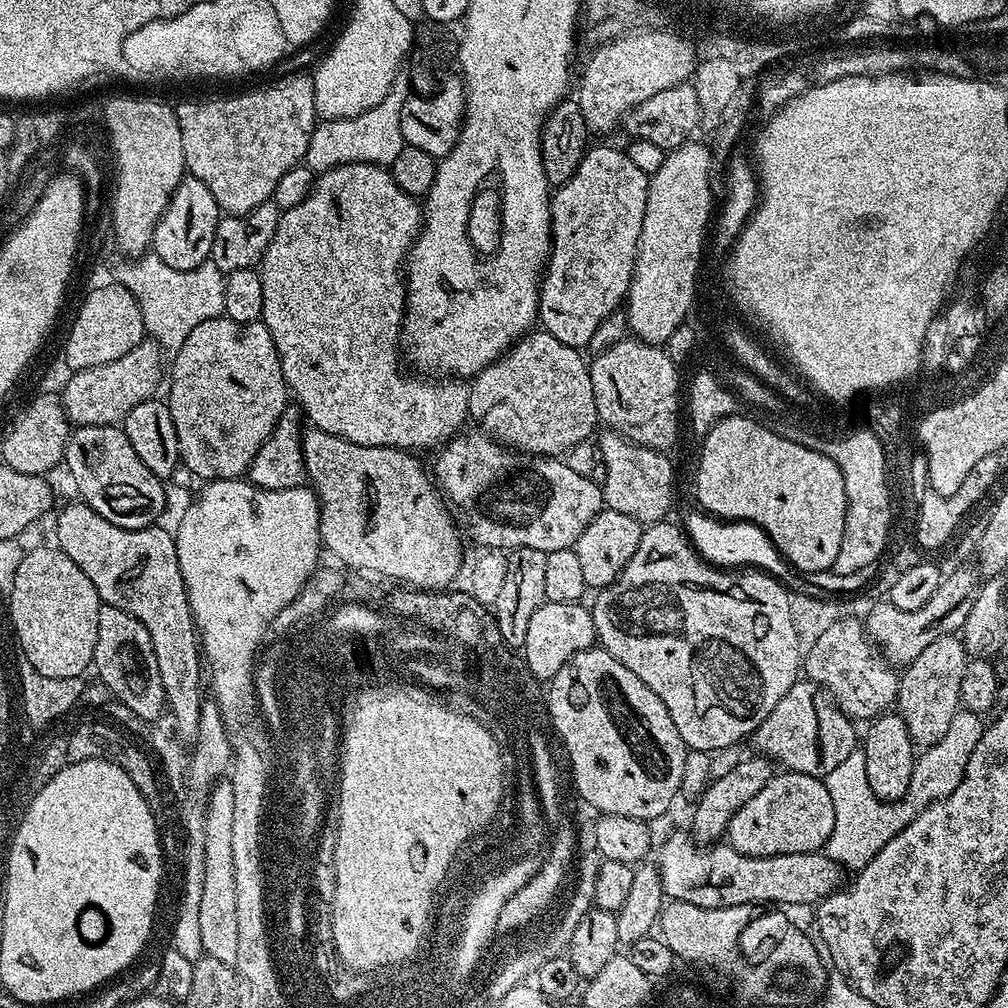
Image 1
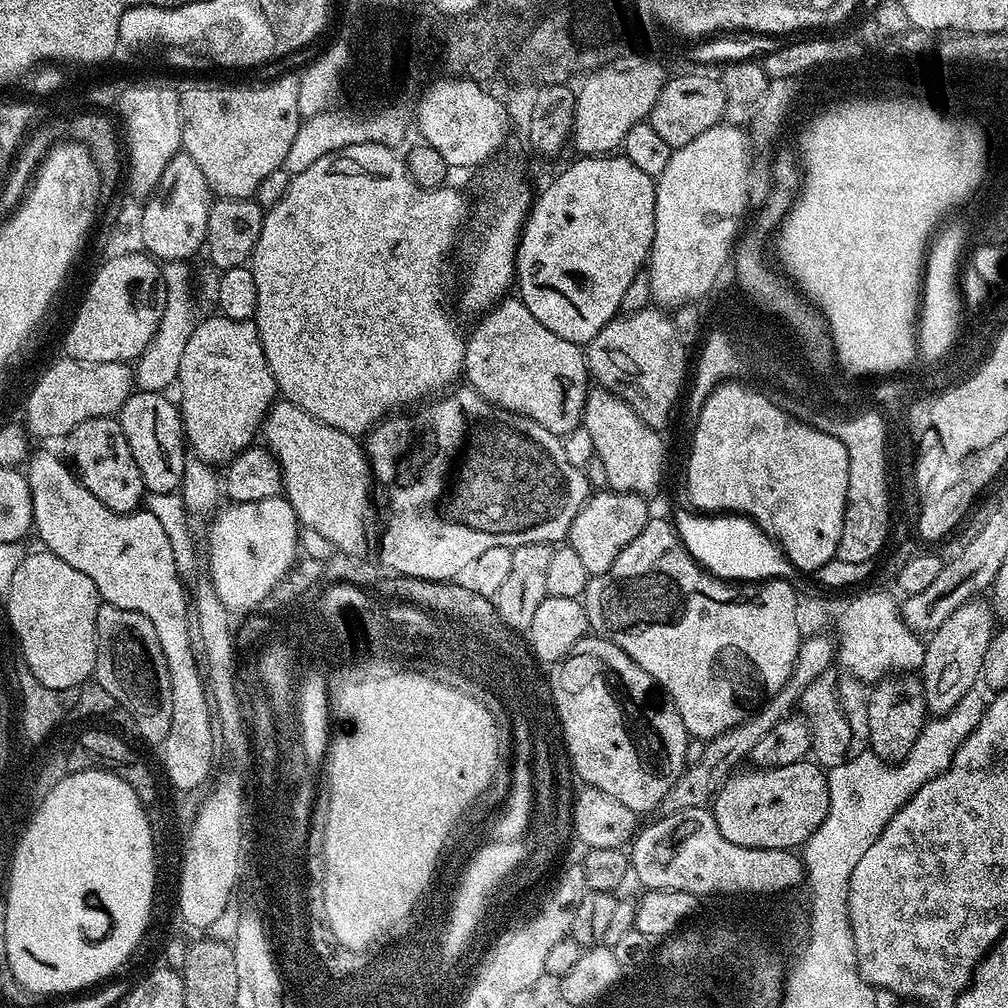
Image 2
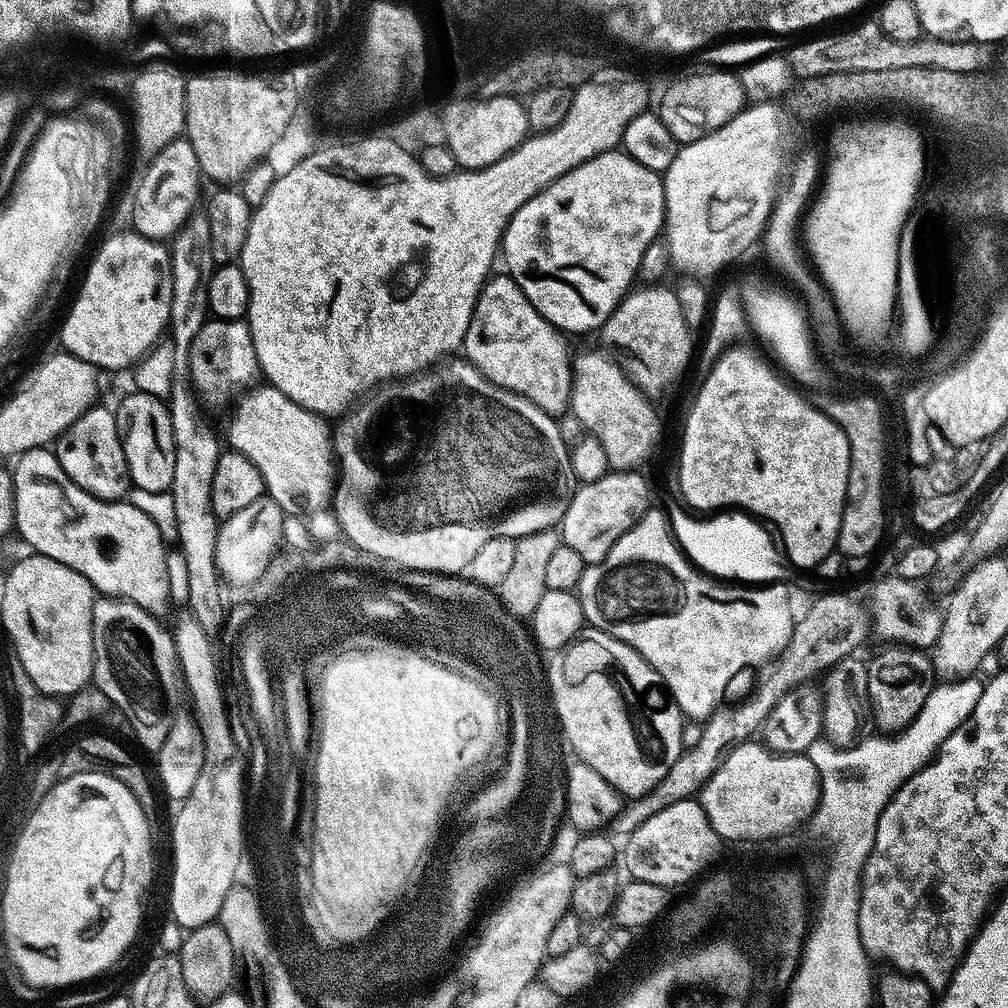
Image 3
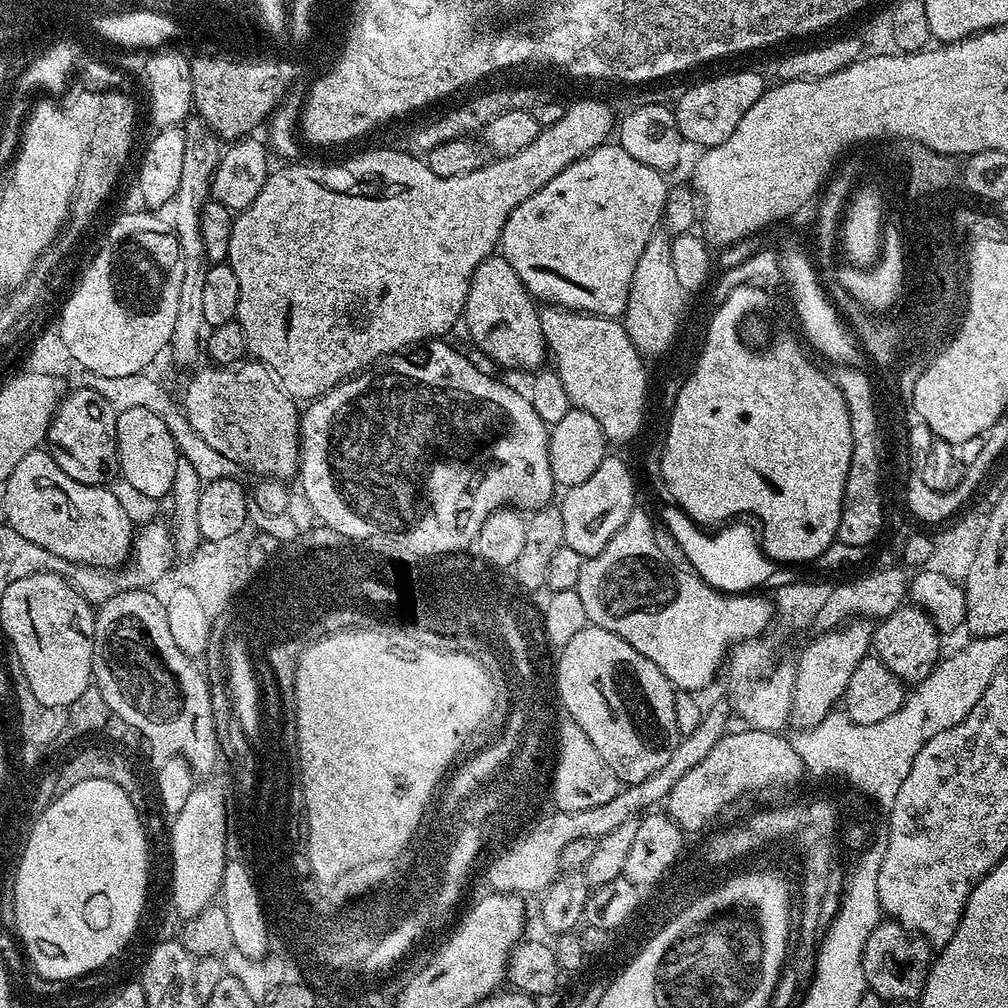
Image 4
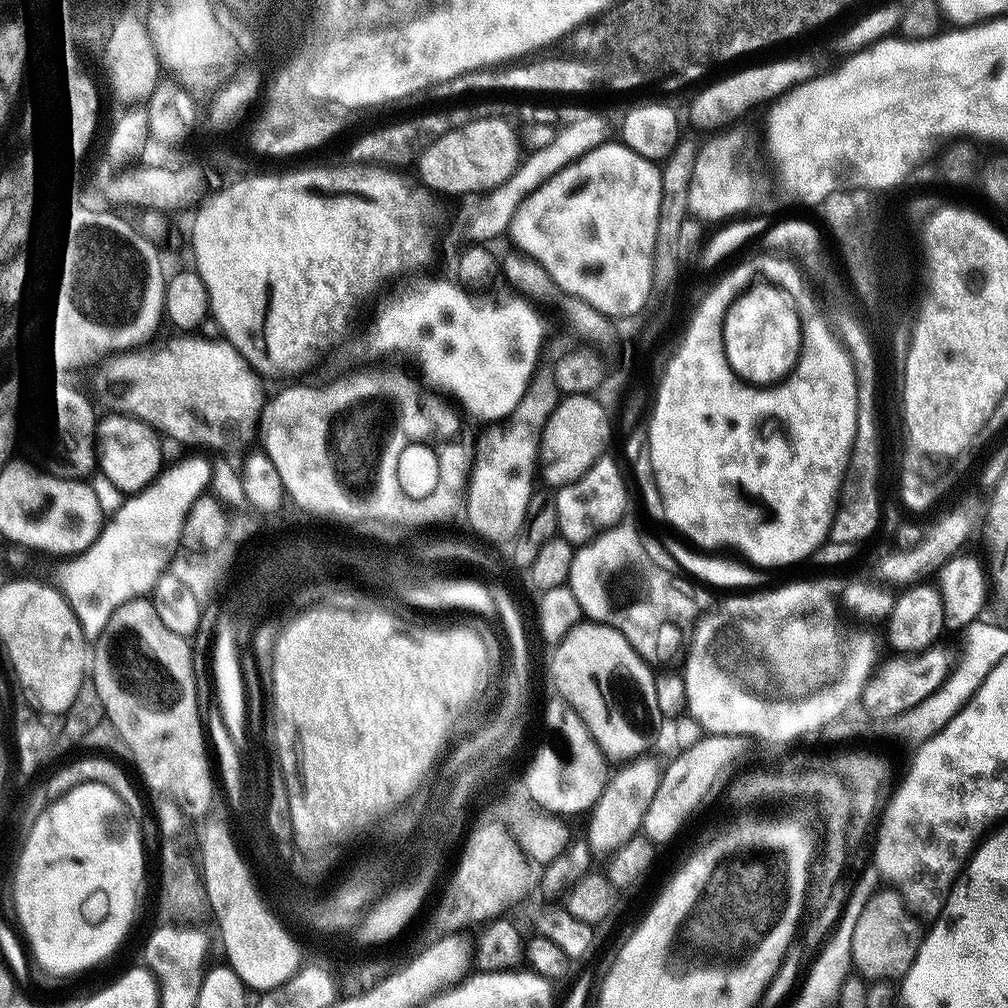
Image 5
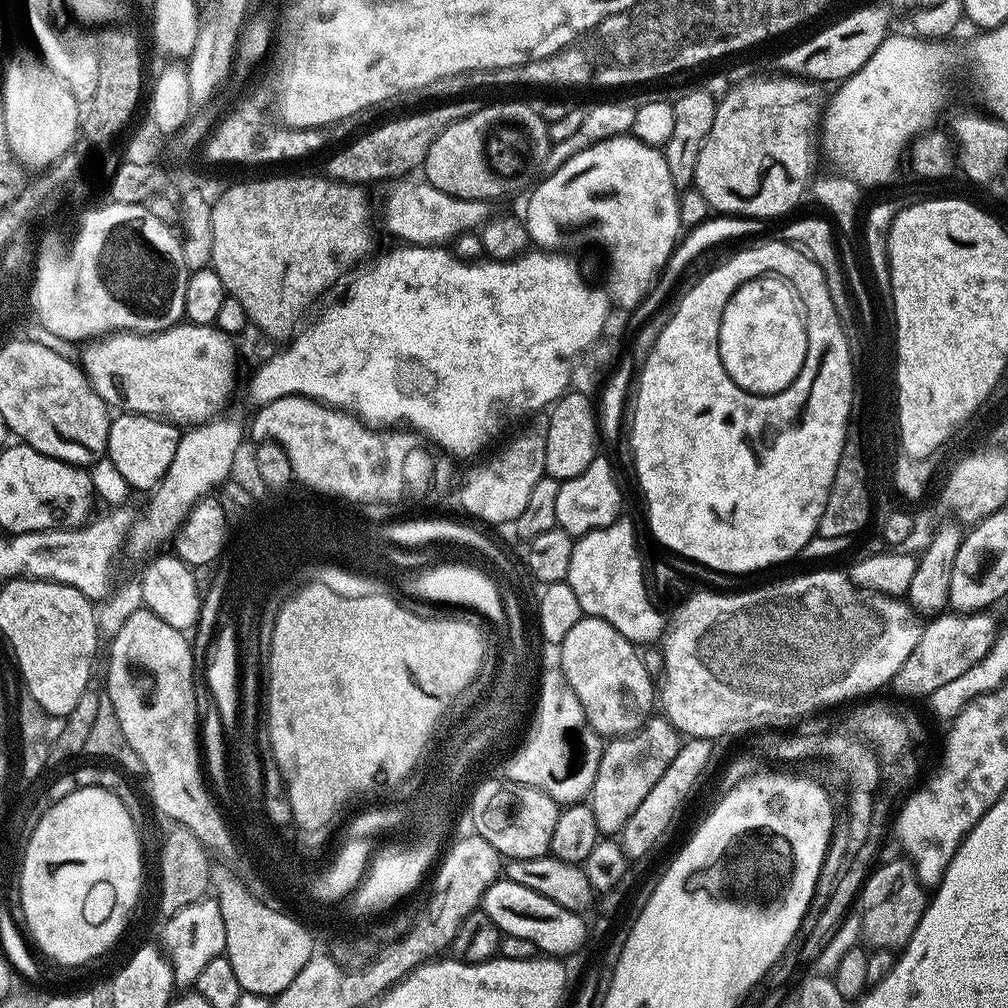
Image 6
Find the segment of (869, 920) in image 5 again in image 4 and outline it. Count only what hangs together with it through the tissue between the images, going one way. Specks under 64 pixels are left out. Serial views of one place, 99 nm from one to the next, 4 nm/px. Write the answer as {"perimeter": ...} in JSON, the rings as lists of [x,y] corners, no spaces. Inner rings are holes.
{"perimeter":[[[882,920],[872,928],[863,944],[862,972],[865,987],[889,1003],[917,1001],[924,992],[931,961],[932,947],[927,940],[905,931],[896,921]]]}

